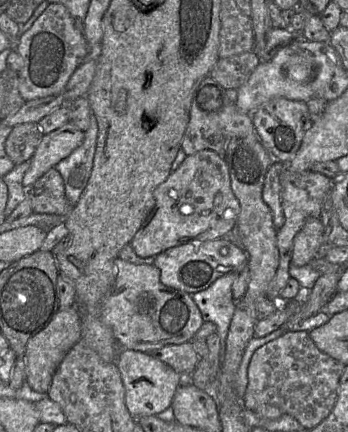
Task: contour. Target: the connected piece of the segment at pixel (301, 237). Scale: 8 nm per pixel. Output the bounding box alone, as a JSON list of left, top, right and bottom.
[291,217,324,266]

